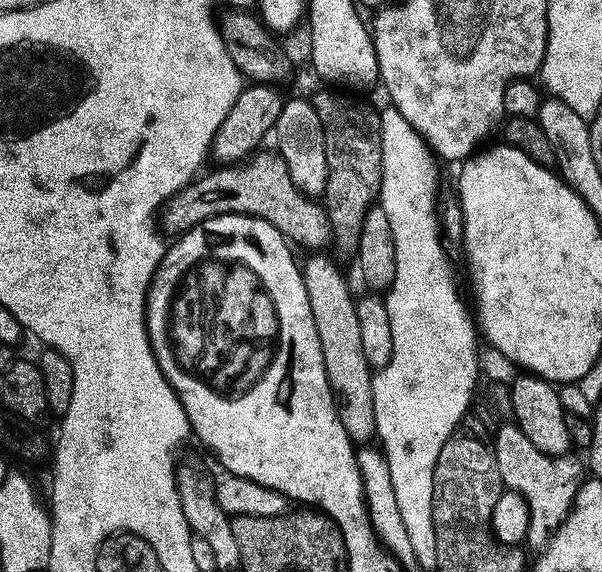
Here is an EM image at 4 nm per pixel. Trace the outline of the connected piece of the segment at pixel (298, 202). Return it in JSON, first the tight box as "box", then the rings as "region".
{"box":[162,149,332,251],"region":[[[264,149],[243,165],[224,165],[219,169],[221,171],[213,175],[205,174],[189,183],[164,204],[162,231],[165,236],[176,237],[185,231],[193,231],[199,223],[205,223],[215,215],[251,215],[266,220],[289,242],[298,243],[309,251],[320,251],[327,243],[329,245],[332,228],[325,206],[300,192],[279,153],[271,155]]]}

